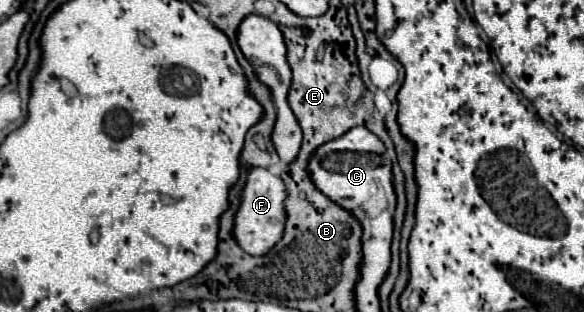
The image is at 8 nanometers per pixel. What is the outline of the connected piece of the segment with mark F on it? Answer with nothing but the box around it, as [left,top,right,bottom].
[233,168,283,256]

